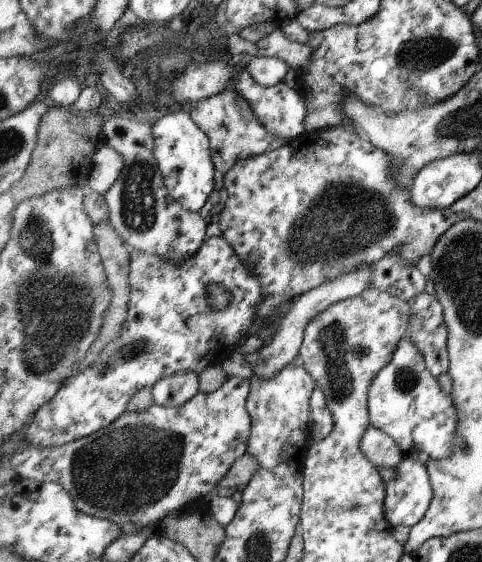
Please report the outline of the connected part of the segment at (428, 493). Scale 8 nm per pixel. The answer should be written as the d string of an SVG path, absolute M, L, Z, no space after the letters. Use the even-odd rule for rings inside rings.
M405 455L394 469L396 476L385 483L386 520L394 527L411 527L424 518L433 497L428 471Z

